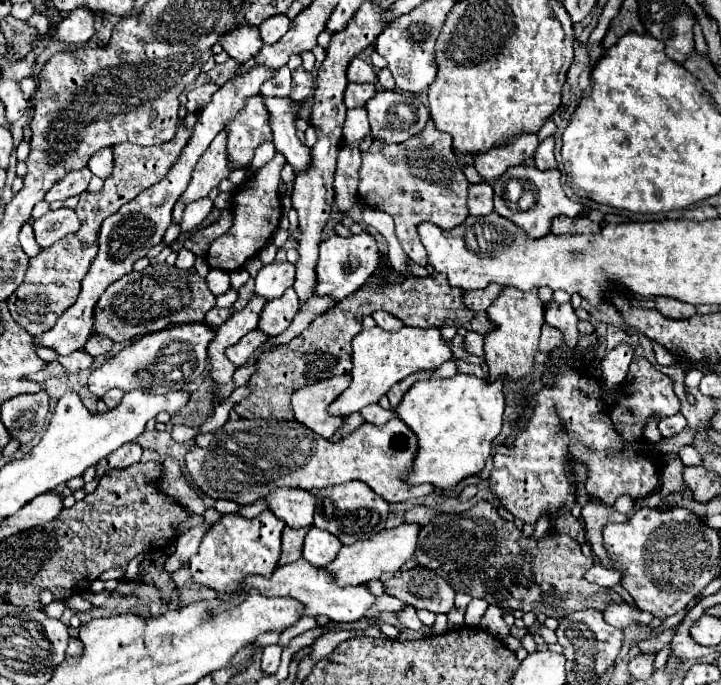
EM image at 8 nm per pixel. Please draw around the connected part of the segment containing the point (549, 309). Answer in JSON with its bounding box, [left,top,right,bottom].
[546,302,578,348]

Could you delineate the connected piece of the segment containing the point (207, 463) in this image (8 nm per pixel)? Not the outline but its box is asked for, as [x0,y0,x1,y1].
[186,418,434,506]

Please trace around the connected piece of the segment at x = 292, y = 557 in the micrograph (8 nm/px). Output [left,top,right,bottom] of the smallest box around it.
[280,528,310,566]

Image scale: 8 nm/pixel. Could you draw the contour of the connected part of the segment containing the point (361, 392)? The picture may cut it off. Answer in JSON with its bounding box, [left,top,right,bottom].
[330,326,452,416]

